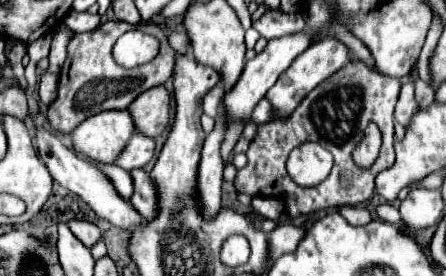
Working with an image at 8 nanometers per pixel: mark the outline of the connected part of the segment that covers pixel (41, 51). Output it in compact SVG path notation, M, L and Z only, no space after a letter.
M45 34L45 38L39 38L37 42L31 42L31 44L27 46L27 52L29 52L30 58L28 65L31 64L35 68L41 58L47 58L47 56L49 56L51 40L53 40L53 36L51 36L51 34Z

